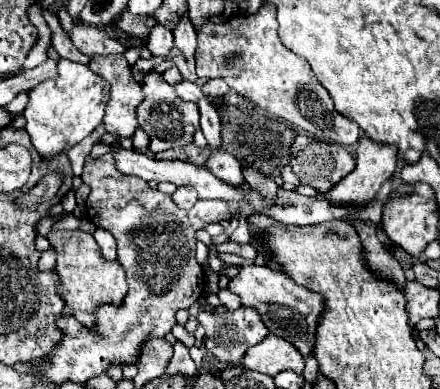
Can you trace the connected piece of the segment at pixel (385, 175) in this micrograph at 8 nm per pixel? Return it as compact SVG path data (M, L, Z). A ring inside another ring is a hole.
M363 136L357 144L355 160L357 160L355 170L349 172L329 192L323 194L335 206L363 206L363 204L369 204L369 200L373 200L377 196L383 182L387 182L393 176L395 166L397 166L397 148L387 146L387 144L375 144L373 140L367 140L367 136Z

